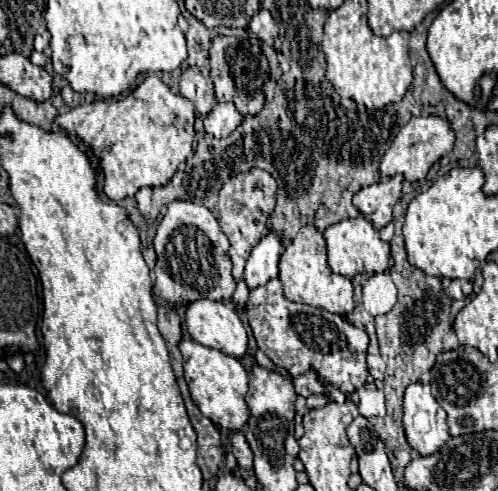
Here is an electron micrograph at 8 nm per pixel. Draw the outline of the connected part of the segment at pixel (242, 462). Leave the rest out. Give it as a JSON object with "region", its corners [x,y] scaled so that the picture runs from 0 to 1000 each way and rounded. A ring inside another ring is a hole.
{"region":[[[470,882],[462,890],[462,902],[466,902],[466,923],[470,923],[482,955],[506,955],[506,919],[502,919],[502,906],[498,906],[490,882]]]}

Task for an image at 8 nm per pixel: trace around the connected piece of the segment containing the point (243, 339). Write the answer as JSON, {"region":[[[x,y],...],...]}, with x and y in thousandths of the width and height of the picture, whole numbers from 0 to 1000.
{"region":[[[402,609],[402,613],[390,613],[373,625],[373,666],[378,666],[378,678],[382,686],[410,703],[410,707],[422,707],[422,711],[438,711],[446,715],[450,723],[462,723],[462,727],[490,727],[490,719],[498,715],[498,682],[494,682],[494,670],[482,654],[482,646],[474,642],[474,633],[458,629],[450,617],[442,613],[422,613],[422,609]]]}

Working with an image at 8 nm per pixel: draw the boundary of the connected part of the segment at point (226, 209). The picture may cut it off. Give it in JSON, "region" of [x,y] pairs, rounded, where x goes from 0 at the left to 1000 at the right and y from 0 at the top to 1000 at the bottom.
{"region":[[[522,344],[470,356],[442,385],[438,442],[442,442],[446,470],[462,491],[462,523],[470,536],[466,560],[474,572],[486,572],[486,556],[506,503],[522,491],[522,483],[538,475],[538,446],[550,418],[554,418],[554,369],[546,365],[546,356]]]}

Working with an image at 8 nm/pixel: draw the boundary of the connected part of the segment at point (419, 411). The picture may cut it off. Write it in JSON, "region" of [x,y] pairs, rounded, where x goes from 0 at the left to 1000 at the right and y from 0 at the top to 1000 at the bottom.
{"region":[[[847,780],[819,784],[811,800],[811,878],[819,906],[847,931],[876,923],[900,894],[896,837]]]}

